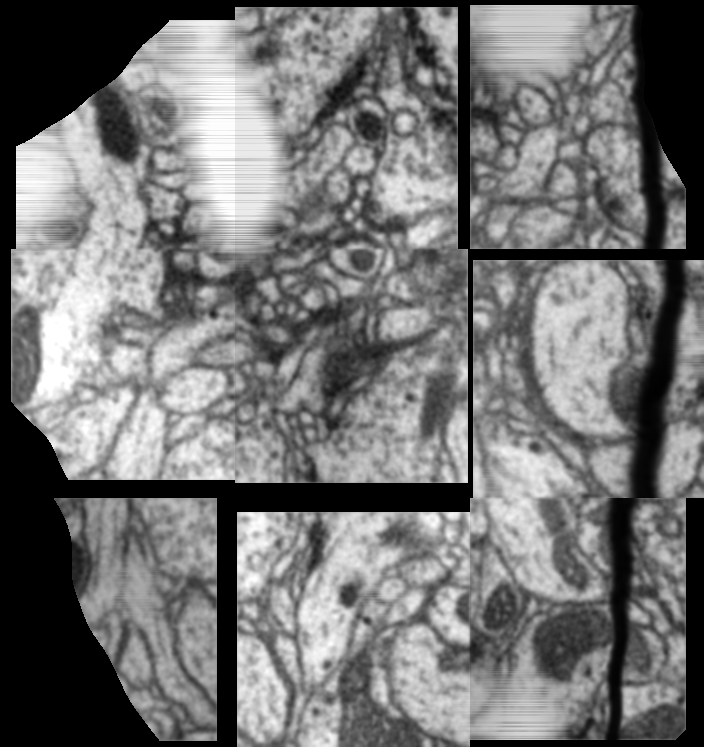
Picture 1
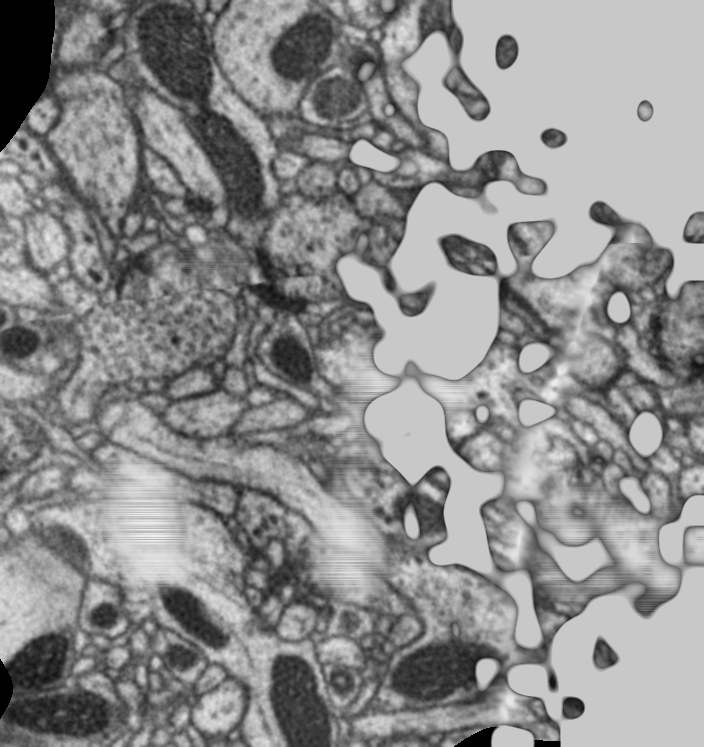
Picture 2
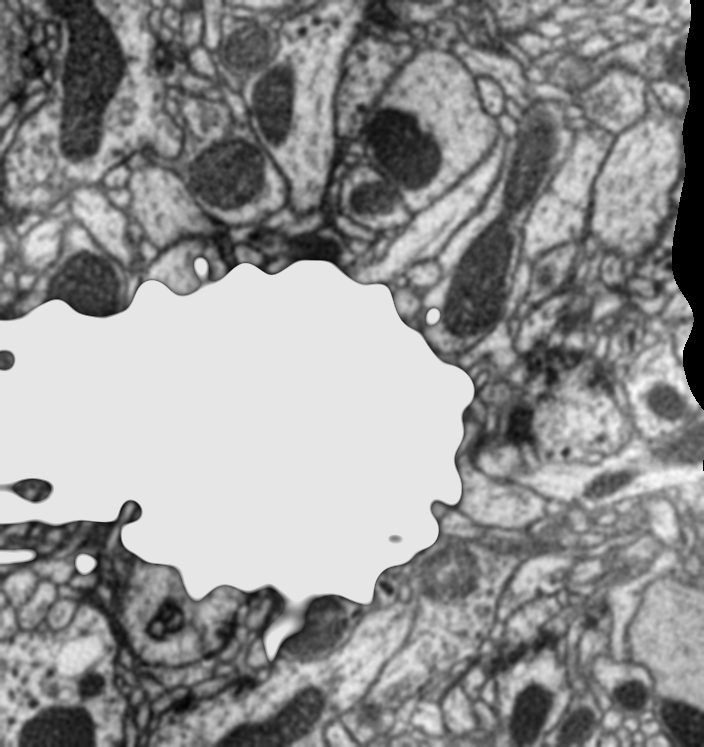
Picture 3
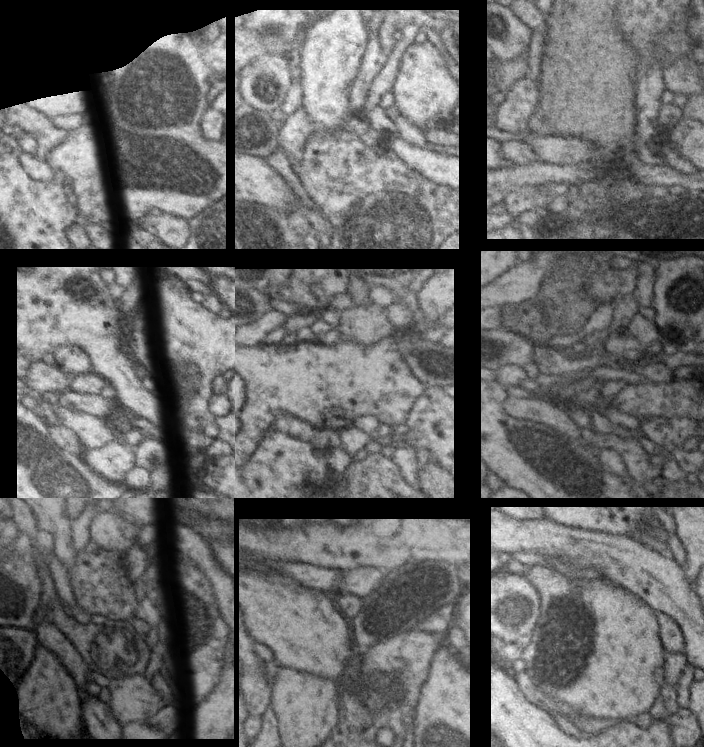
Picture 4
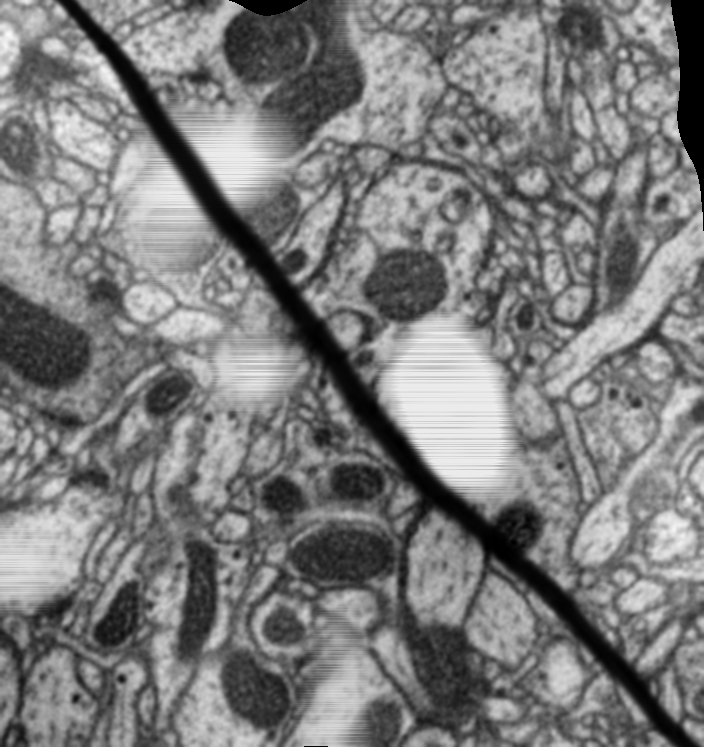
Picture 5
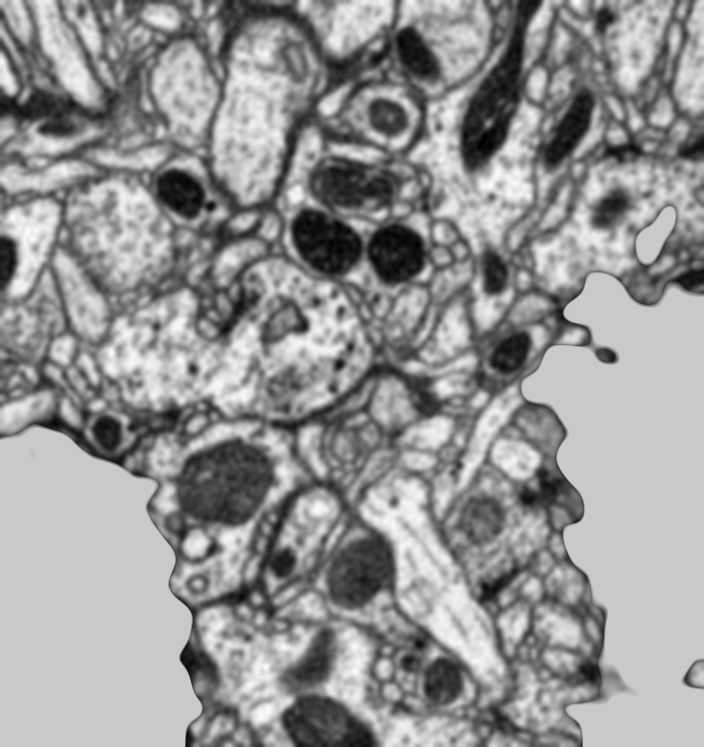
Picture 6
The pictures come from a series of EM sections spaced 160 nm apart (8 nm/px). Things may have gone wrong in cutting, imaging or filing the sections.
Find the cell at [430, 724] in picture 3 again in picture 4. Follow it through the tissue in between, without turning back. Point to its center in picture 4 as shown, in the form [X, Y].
[293, 134]

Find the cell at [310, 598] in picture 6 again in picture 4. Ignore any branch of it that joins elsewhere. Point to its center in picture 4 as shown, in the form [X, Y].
[173, 232]

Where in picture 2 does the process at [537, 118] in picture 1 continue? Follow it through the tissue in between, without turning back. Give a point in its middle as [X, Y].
[652, 490]

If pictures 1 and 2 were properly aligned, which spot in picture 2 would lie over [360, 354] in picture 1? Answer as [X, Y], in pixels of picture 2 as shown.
[347, 347]

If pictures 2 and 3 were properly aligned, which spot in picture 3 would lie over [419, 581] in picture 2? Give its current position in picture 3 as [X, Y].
[316, 688]

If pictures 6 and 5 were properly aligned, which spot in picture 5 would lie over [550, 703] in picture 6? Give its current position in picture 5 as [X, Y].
[88, 60]

